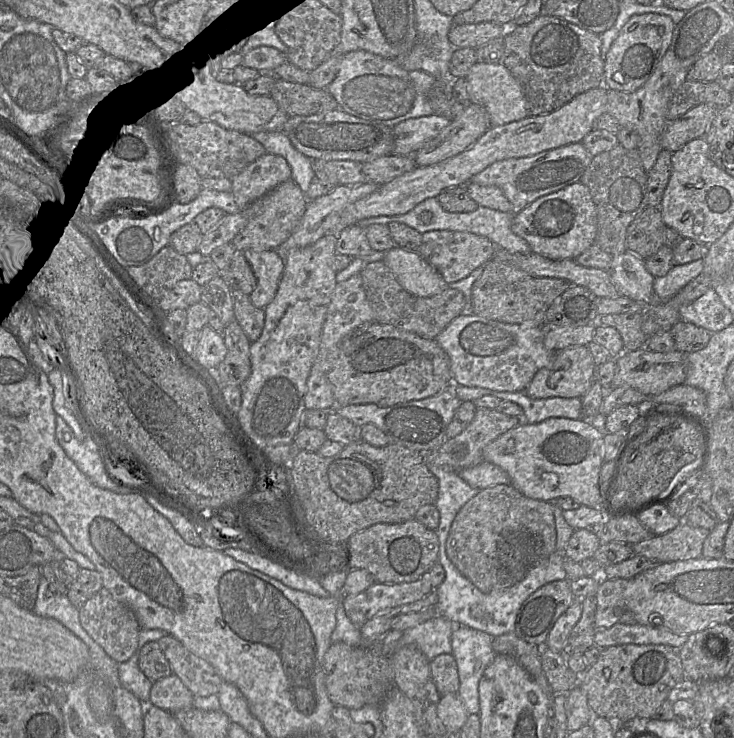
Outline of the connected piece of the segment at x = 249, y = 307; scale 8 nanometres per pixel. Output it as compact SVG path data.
M233 288L235 320L244 329L251 342L257 341L265 326L265 310L253 305L250 296Z

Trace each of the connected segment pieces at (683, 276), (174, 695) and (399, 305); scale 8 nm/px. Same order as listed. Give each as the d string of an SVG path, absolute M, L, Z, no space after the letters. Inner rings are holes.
M702 259L687 264L674 265L662 277L656 277L653 290L657 300L666 301L677 294L685 285L701 274L704 262Z
M172 673L154 682L150 691L149 704L174 714L180 710L194 708L194 697L180 678Z
M384 261L368 263L360 274L373 310L374 321L392 325L427 339L436 340L437 336L460 316L465 308L466 300L463 293L450 286L432 297L420 297L408 292Z

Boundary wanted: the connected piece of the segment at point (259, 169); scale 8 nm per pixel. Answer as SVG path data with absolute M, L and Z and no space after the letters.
M267 153L232 179L231 191L242 210L290 179L292 170L288 161L282 156Z

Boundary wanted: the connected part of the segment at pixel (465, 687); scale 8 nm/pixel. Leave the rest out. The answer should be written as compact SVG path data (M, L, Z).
M456 625L451 636L452 655L459 677L457 694L468 714L479 715L478 684L484 670L497 655L492 648L493 636L463 625Z

